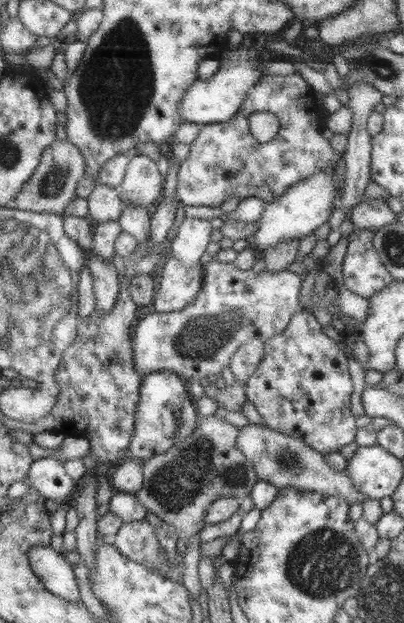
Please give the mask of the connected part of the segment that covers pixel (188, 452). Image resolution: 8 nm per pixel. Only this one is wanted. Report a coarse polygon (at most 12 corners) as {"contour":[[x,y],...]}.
{"contour":[[200,418],[142,464],[135,498],[187,539],[181,585],[201,592],[206,506],[259,480],[236,424]]}

